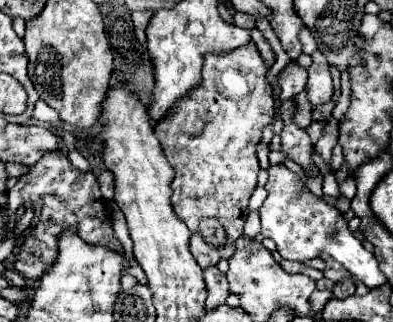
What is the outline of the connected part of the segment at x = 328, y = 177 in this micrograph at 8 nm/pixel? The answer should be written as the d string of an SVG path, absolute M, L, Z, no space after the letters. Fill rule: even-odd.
M314 152L314 156L312 156L312 158L314 158L314 164L320 168L320 172L322 172L324 180L326 180L326 182L324 182L324 194L326 194L326 196L334 196L334 198L336 198L340 192L338 192L338 184L336 184L336 180L334 180L334 176L330 174L330 170L326 168L326 164L322 162L322 158L320 158L316 152Z

